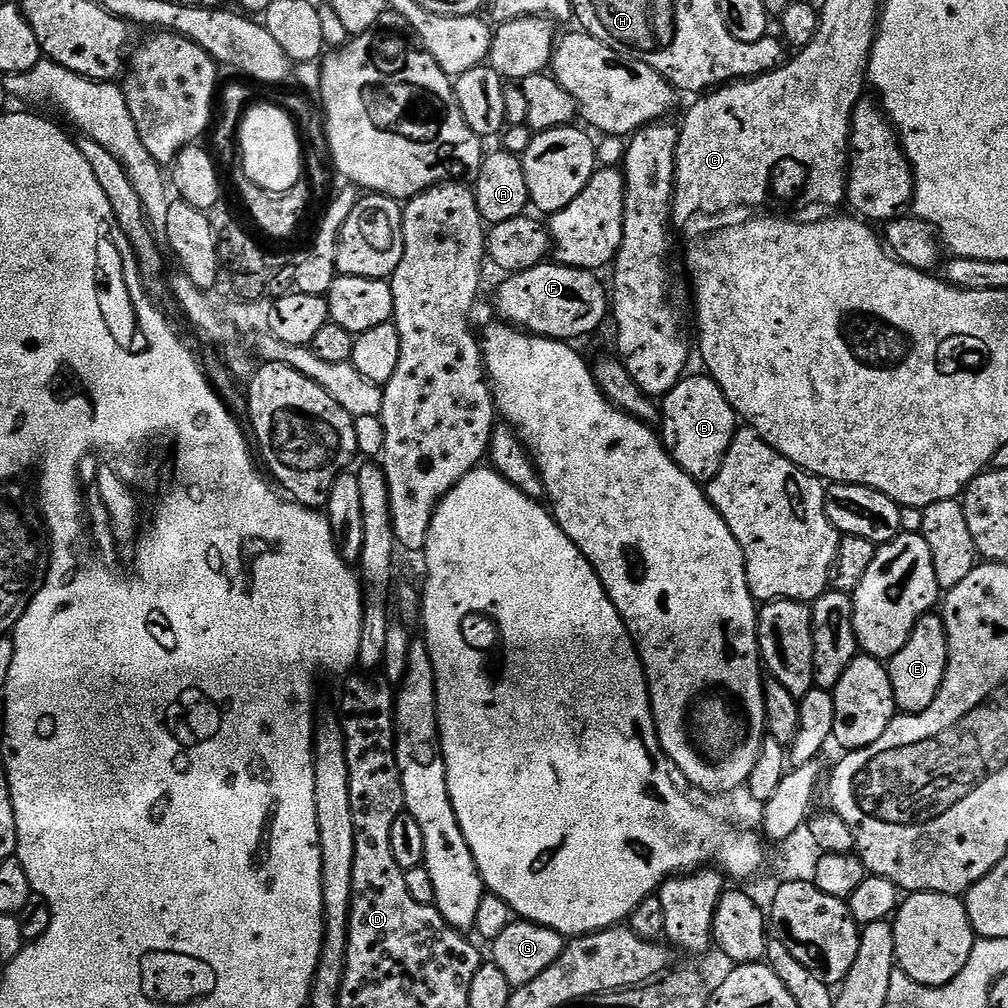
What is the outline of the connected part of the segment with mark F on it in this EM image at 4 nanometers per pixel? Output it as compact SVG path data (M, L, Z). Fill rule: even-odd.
M545 262L525 272L511 273L496 292L496 312L501 321L507 322L533 336L545 336L551 340L576 342L579 336L588 336L603 320L610 316L610 292L599 280L595 271L571 268L565 264Z

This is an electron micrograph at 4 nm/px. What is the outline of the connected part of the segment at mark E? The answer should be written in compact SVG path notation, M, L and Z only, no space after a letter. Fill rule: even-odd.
M943 615L923 616L914 626L906 646L902 646L902 650L898 650L898 654L894 654L886 664L897 709L904 714L925 712L942 686L947 665L948 635Z

